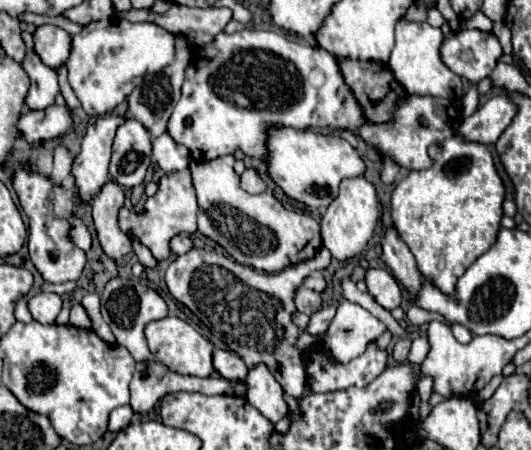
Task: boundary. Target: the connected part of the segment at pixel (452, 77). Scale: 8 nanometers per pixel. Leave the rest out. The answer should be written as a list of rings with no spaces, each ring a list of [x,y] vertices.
[[[399,20],[395,28],[395,48],[391,52],[391,58],[387,62],[389,70],[393,72],[395,80],[409,92],[409,94],[421,94],[421,96],[439,96],[457,100],[463,96],[463,82],[461,78],[451,72],[443,60],[441,60],[441,42],[445,40],[441,28],[433,28],[427,22],[409,22]]]

